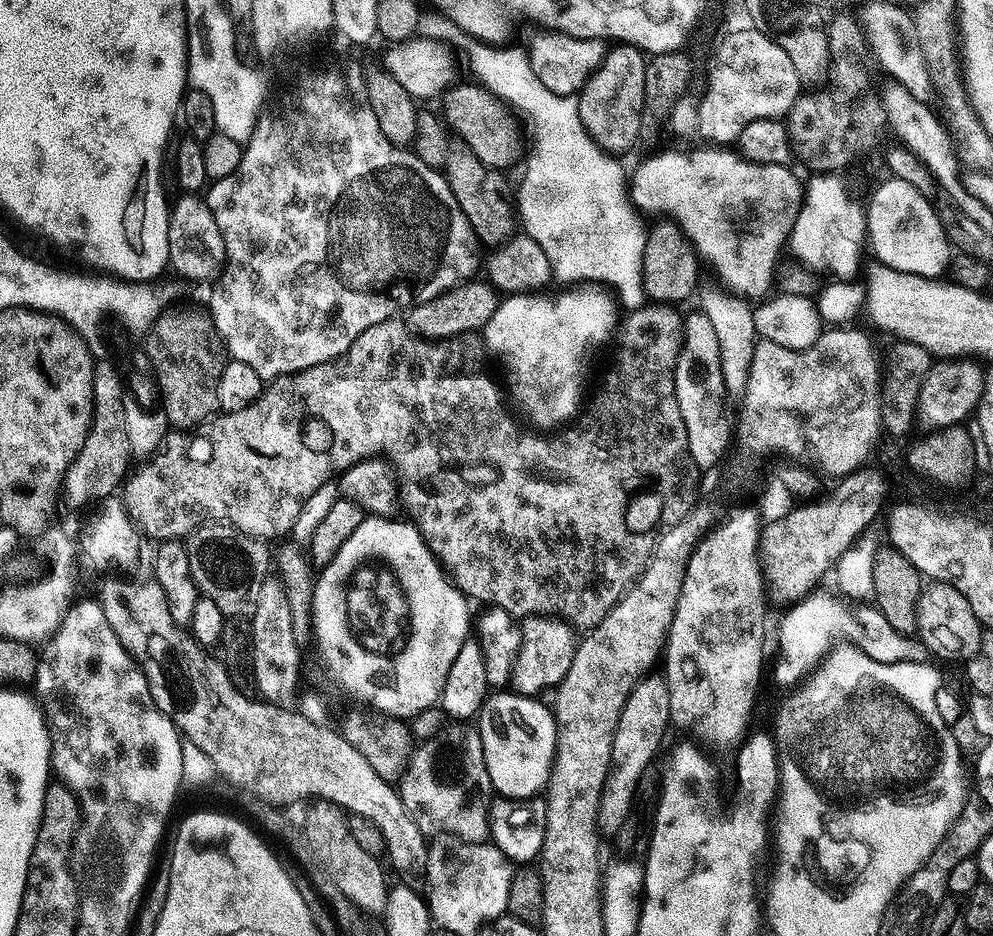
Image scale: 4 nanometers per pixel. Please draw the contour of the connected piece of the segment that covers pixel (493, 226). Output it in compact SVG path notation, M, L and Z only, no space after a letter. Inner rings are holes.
M456 138L451 141L442 171L467 221L485 232L484 240L488 246L499 246L513 235L514 192L508 189L508 180L504 177L507 175L501 169L488 168L478 158L478 154L474 154L474 150Z

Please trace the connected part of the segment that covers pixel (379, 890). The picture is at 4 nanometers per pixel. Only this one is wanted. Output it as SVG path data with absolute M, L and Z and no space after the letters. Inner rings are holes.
M321 799L317 803L317 810L313 813L312 818L313 821L309 823L312 845L315 845L316 852L327 863L328 869L335 873L339 887L343 889L346 898L352 900L359 909L366 910L369 908L376 914L383 913L390 891L390 884L384 881L385 865L383 863L380 865L376 861L379 859L360 845L360 840L350 824L348 828L349 817L345 810L338 804L332 804L329 800Z

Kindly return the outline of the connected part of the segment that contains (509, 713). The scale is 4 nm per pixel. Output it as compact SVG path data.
M496 690L485 700L478 713L479 720L478 731L484 756L488 759L492 792L509 799L530 798L543 793L552 773L552 760L556 757L556 718L553 709L543 705L535 696L523 696L521 692L511 690Z

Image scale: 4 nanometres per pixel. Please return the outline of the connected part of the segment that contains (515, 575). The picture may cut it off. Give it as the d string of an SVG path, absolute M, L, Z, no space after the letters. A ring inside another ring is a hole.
M648 302L642 308L631 309L625 320L623 317L622 324L623 328L625 324L625 328L624 333L623 328L619 333L620 349L616 352L616 364L609 370L605 384L596 394L590 408L590 422L587 424L586 421L577 419L571 426L555 434L537 434L532 430L523 432L512 421L512 416L504 409L499 394L492 389L491 378L484 373L486 349L483 339L476 332L463 332L461 336L443 339L425 338L414 332L405 321L403 324L400 318L383 320L362 330L362 334L358 334L358 338L354 338L352 345L338 358L322 362L318 366L310 366L301 372L291 372L288 376L279 376L277 380L271 381L250 406L237 412L213 415L195 431L169 431L155 457L149 459L138 472L133 471L127 477L123 502L140 532L145 537L153 536L156 542L184 538L201 524L224 521L248 536L272 542L275 536L287 537L291 533L303 503L319 487L339 477L341 472L358 462L383 457L391 464L398 481L398 500L403 511L404 508L408 511L407 519L415 524L424 541L428 543L428 548L439 560L441 568L465 596L473 601L486 600L484 602L487 605L506 610L517 618L554 616L572 625L573 629L591 630L598 626L598 622L602 622L602 618L606 618L616 601L643 572L644 565L652 559L652 553L656 550L657 540L654 537L648 534L632 536L628 532L624 524L626 490L632 490L632 508L636 510L636 484L642 478L652 474L672 476L674 470L674 476L680 476L678 470L686 474L686 480L690 476L690 462L684 462L684 451L691 454L686 438L686 422L682 420L682 410L676 397L676 359L680 357L680 347L684 345L684 316L672 308L675 307L668 302Z

